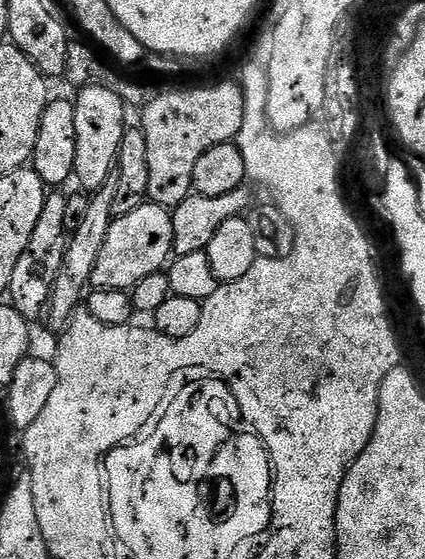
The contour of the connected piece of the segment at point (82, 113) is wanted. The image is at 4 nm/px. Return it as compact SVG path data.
M84 86L76 94L79 95L73 98L73 121L77 127L77 156L73 178L76 183L79 181L80 191L94 192L103 187L111 174L116 173L121 140L129 129L129 110L117 92L109 92L109 88L104 86Z

